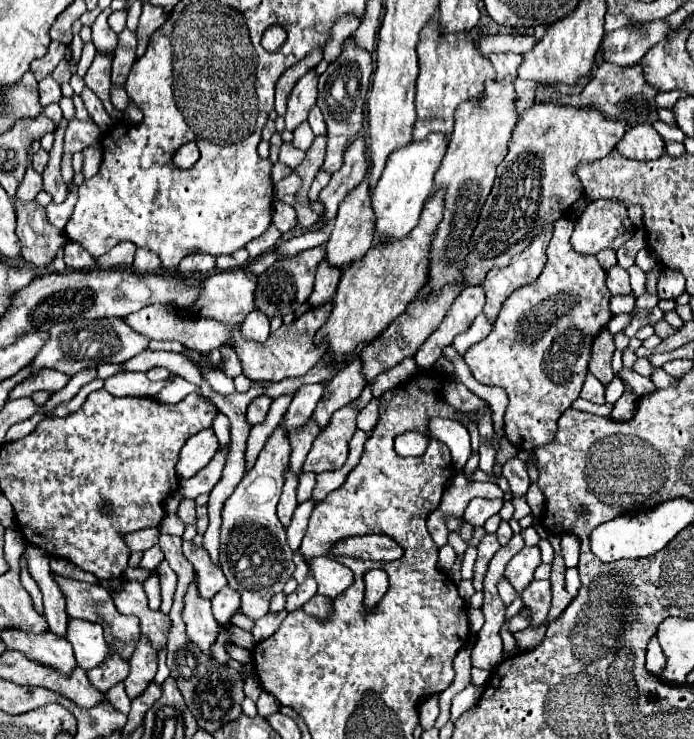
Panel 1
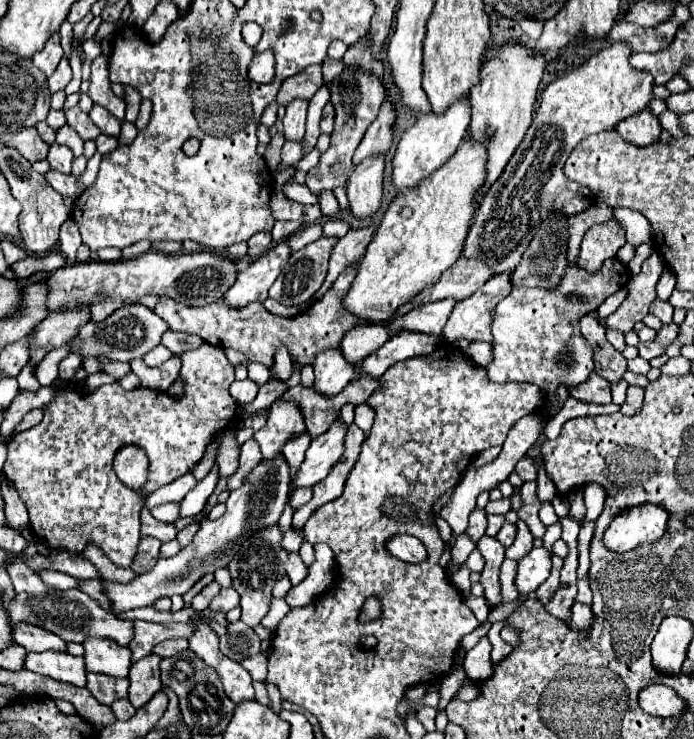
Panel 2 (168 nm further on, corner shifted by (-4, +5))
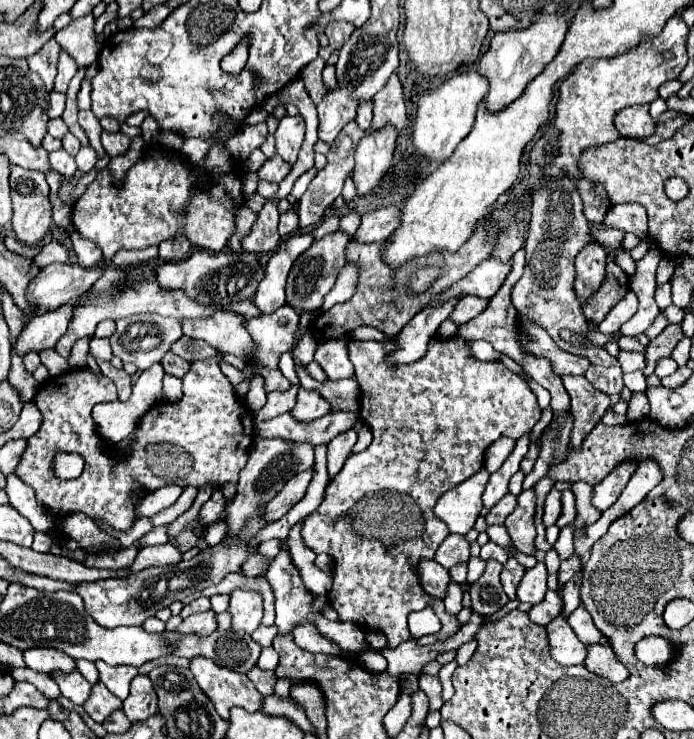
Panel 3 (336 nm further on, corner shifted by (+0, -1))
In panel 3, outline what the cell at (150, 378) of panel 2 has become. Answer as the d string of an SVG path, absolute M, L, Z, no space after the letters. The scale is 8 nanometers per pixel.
M166 352L164 354L164 360L162 360L162 366L164 366L164 372L170 374L170 376L176 376L176 378L182 378L188 368L190 368L190 362L182 360L180 356L172 354L172 352Z

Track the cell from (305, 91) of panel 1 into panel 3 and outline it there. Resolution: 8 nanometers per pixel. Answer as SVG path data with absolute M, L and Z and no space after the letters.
M284 116L278 124L274 138L276 138L278 154L286 162L294 164L298 150L302 146L302 140L304 140L304 120L302 120L302 116Z

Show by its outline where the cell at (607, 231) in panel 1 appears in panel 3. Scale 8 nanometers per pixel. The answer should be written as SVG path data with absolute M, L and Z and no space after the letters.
M588 242L582 252L576 256L576 280L574 290L576 294L586 300L590 298L604 280L604 266L606 266L606 248L598 242Z

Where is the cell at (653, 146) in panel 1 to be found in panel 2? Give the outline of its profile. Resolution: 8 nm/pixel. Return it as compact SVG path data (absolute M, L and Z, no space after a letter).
M650 108L640 110L638 114L632 114L630 118L624 118L622 122L616 124L618 134L636 146L648 146L658 140L662 128L658 118L650 112Z

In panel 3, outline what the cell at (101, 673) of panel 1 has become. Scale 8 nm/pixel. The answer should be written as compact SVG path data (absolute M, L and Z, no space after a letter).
M102 682L92 686L92 692L90 692L88 700L84 702L84 710L96 722L102 722L104 718L108 718L118 708L122 708L122 700L116 698Z

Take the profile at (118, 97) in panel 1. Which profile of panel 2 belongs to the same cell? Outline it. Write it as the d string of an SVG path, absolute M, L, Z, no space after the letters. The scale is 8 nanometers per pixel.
M98 56L92 62L92 76L90 76L90 88L88 88L87 94L92 98L94 104L100 104L102 108L106 108L118 120L124 120L126 104L120 98L116 98L114 92L110 90L108 60L104 56Z

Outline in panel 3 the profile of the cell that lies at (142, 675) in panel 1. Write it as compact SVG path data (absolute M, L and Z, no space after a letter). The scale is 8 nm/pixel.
M136 676L130 686L130 696L124 700L124 712L130 722L142 722L148 716L156 714L156 692L148 676Z

